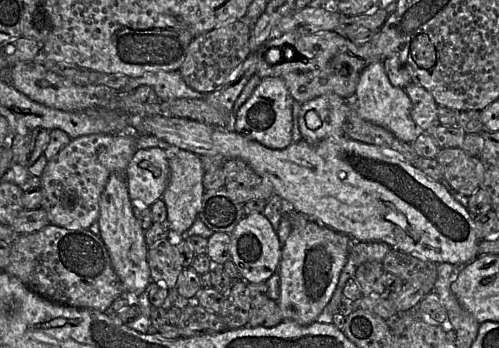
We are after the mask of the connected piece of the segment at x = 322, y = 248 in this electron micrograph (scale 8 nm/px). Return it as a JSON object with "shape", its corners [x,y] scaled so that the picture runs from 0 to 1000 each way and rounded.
{"shape":[[[623,638],[607,661],[587,661],[565,707],[559,756],[561,851],[555,862],[569,920],[587,920],[601,934],[633,922],[661,868],[673,830],[677,802],[691,764],[701,721],[701,687],[695,675]]]}

